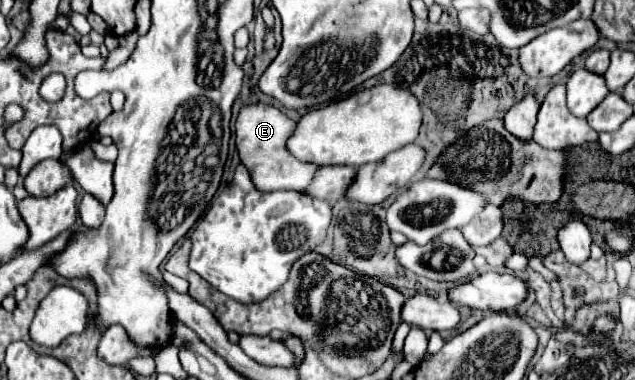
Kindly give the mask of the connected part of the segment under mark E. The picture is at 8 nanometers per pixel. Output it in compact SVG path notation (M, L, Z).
M256 103L256 105L244 105L236 117L236 149L240 155L240 161L246 165L252 183L256 183L256 189L262 191L278 191L278 189L294 189L294 191L304 191L312 177L314 171L318 169L312 163L302 163L294 159L286 151L286 139L294 131L294 121L288 119L280 109L266 105L266 103Z

